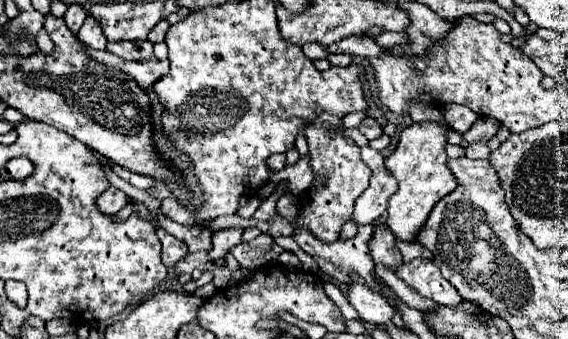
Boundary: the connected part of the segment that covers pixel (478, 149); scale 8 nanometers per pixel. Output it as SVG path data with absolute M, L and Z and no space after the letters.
M471 143L466 148L465 155L472 159L488 159L490 149L485 143Z

